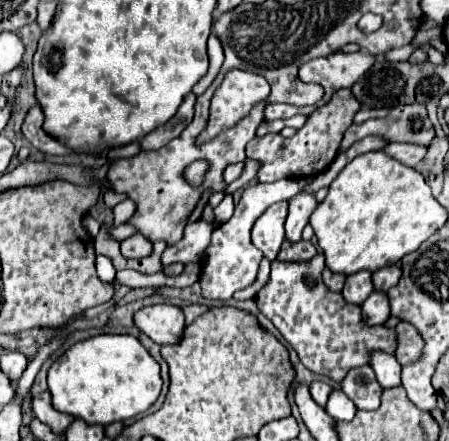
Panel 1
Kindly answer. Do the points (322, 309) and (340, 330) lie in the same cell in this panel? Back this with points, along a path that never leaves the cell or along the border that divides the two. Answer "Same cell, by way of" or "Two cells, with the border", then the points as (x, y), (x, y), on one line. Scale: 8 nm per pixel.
Same cell, by way of (331, 321)

